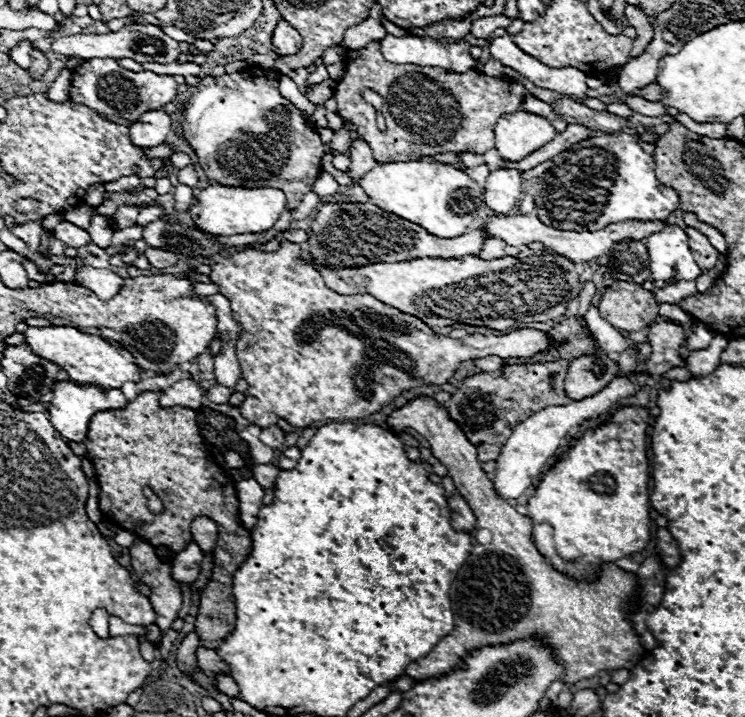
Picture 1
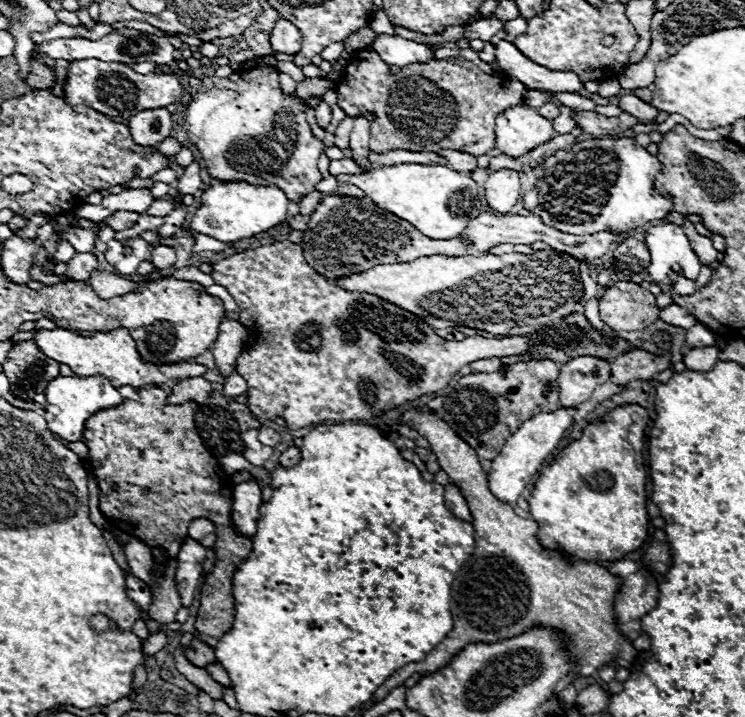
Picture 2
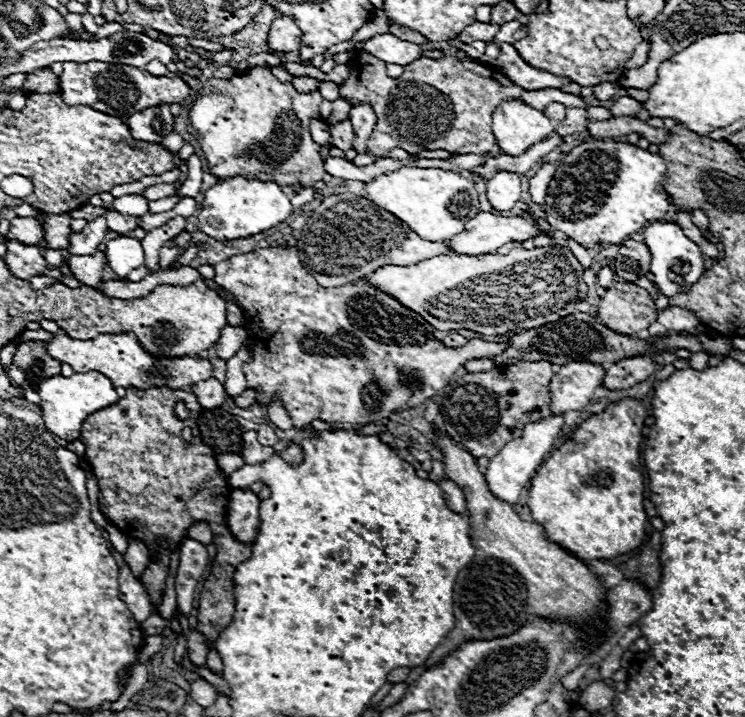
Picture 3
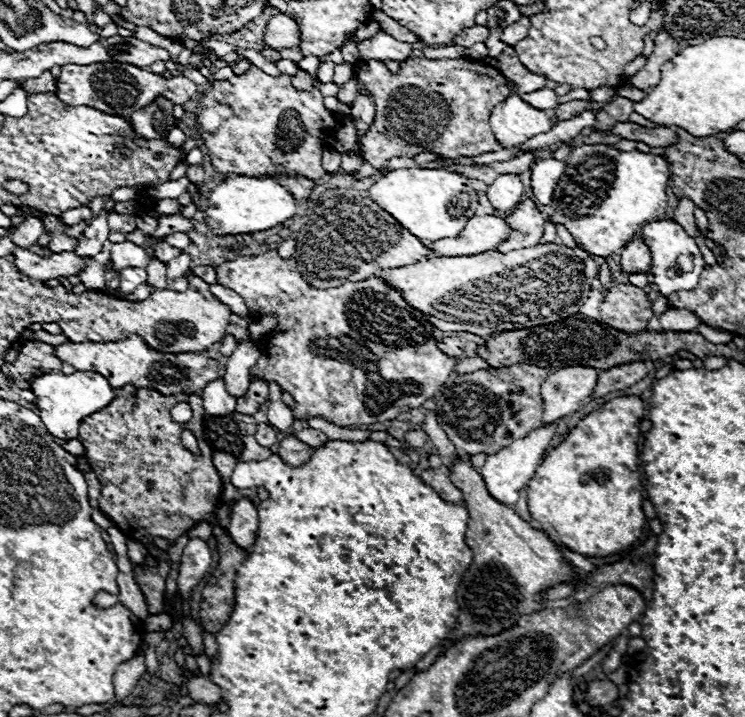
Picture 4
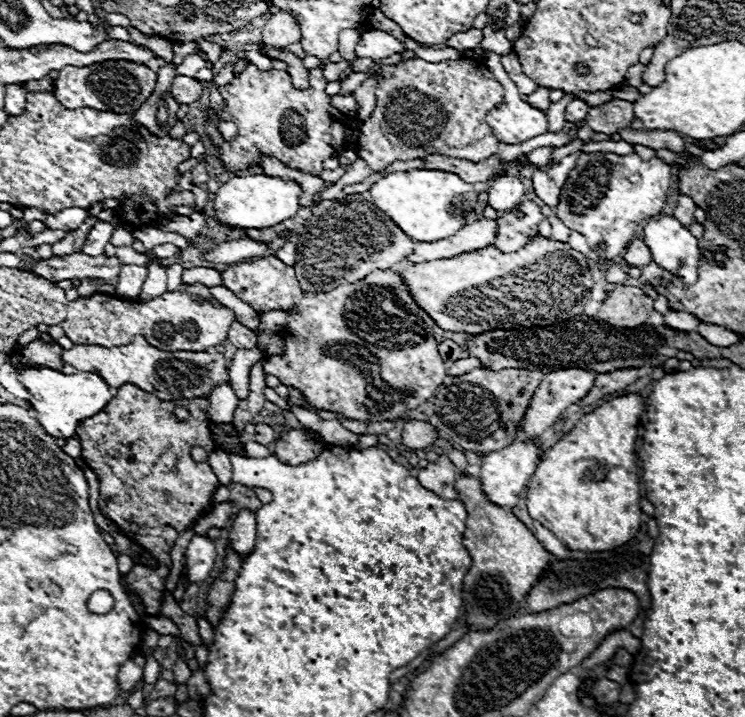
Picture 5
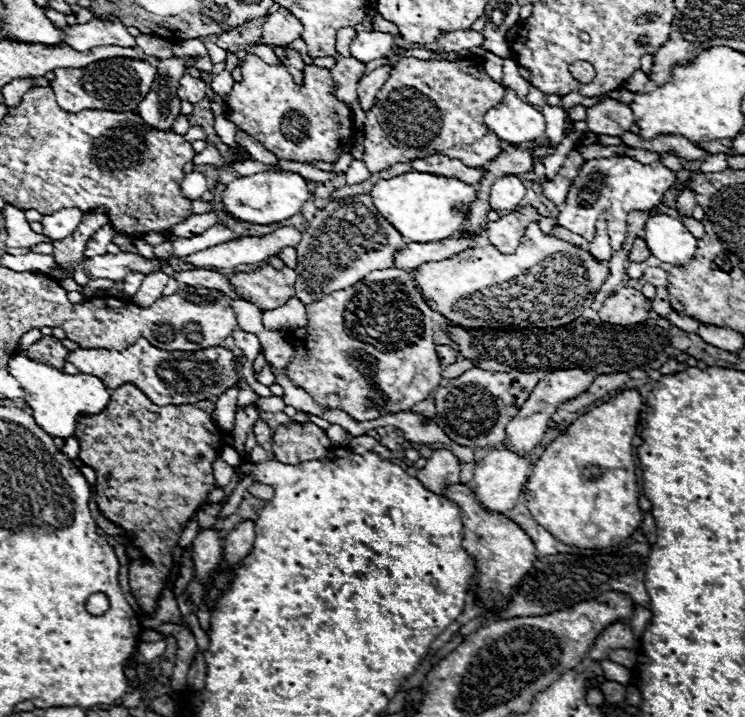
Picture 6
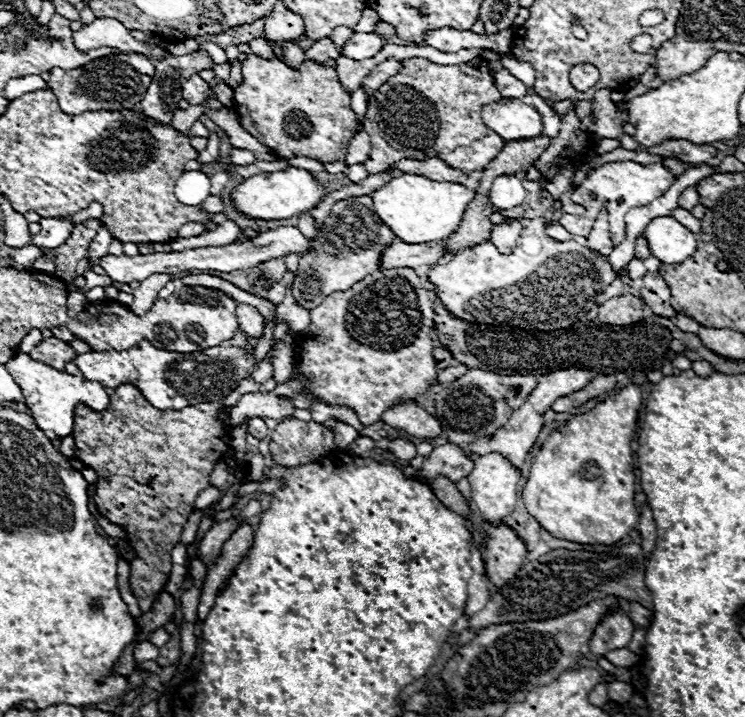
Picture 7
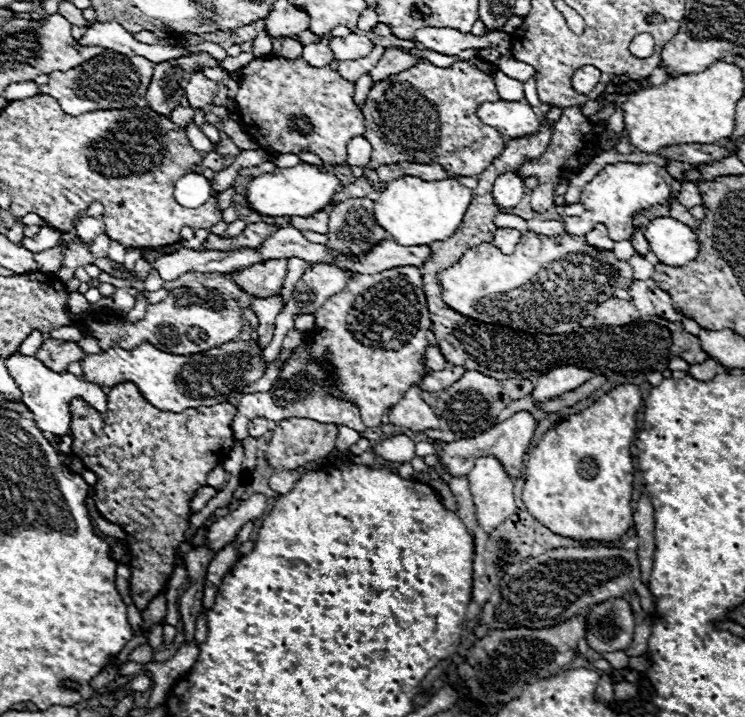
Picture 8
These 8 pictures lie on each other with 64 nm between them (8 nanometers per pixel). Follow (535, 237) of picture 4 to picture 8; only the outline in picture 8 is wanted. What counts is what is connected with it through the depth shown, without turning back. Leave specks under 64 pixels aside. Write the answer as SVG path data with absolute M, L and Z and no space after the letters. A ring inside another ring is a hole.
M496 228L492 244L496 248L500 248L500 252L504 252L504 254L512 254L518 240L520 240L520 230L516 230L516 228Z

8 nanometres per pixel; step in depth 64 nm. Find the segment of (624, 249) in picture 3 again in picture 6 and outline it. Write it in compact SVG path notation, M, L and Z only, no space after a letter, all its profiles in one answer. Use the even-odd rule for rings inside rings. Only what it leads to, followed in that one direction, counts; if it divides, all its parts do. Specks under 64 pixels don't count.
M636 238L634 246L632 246L630 254L628 254L628 260L630 262L646 262L648 258L650 258L650 250L648 250L646 242L642 238Z

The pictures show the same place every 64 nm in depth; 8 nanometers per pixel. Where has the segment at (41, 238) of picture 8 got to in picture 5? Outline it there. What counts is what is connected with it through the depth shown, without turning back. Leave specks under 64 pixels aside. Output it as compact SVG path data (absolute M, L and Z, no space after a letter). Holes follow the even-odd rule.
M66 208L54 216L46 216L44 224L52 230L76 230L88 218L88 210L84 208Z

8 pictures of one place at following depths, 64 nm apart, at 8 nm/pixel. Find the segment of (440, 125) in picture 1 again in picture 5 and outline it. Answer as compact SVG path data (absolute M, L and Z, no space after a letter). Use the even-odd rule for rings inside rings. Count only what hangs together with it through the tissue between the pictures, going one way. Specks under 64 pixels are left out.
M468 58L460 60L444 60L444 62L426 62L426 60L406 60L396 66L382 66L376 70L382 78L378 78L376 86L376 110L374 118L382 134L406 152L406 158L426 158L430 152L442 152L444 156L462 156L462 160L482 162L488 156L498 152L498 140L486 124L486 114L496 108L504 100L504 88L498 80L488 78L486 66L468 62Z

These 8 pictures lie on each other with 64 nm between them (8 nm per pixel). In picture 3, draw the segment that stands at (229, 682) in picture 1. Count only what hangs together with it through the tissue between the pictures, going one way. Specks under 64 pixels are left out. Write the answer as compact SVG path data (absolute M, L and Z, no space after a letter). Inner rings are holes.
M208 644L210 646L210 652L208 652L208 660L206 660L206 666L214 672L214 674L222 674L222 660L220 660L220 656L218 656L218 652L214 650L214 646L212 644Z

